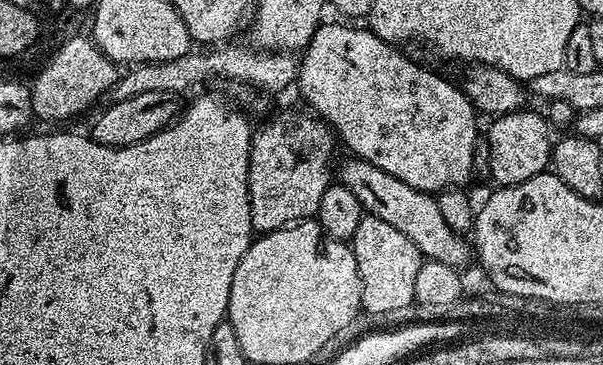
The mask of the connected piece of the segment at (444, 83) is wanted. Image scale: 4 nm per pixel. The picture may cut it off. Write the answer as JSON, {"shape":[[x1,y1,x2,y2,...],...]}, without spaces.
{"shape":[[324,21,317,28,317,32,313,32,313,40,309,40,309,44,301,52,301,57,298,59,299,72,297,75,297,87,299,86,299,94,312,106,310,109,334,133,337,135,338,141,343,142,348,146,350,153,354,157,365,160,369,164,373,164,373,168,381,168,381,172,389,172,389,176,397,176,397,180,405,180,405,184,409,184,409,188,417,188,424,190,426,194,436,195,440,190,449,190,452,188,463,188,472,180,475,173,473,164,473,150,477,131,475,131,475,118,477,119,477,111,471,105,469,99,464,96,462,89,458,85,455,86,447,78,442,78,439,74,434,74,431,70,426,70,423,66,418,66,411,59,406,58,402,54,402,49,396,48,392,43,381,40,369,28,361,27,359,24,348,24,343,22]]}

